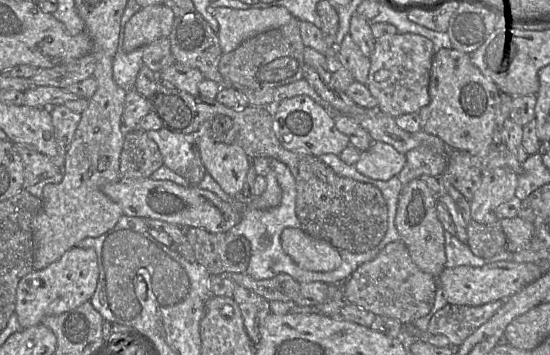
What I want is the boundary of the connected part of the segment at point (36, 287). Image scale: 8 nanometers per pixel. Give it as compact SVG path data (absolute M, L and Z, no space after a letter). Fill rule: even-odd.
M74 246L58 260L40 270L32 270L23 276L16 289L17 315L21 328L41 323L45 316L70 311L89 301L95 292L99 277L97 254L93 248Z

